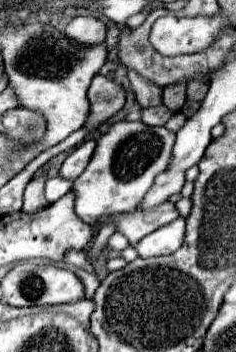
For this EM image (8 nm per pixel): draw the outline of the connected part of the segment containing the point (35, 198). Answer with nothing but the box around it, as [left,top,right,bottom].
[23,176,47,212]

